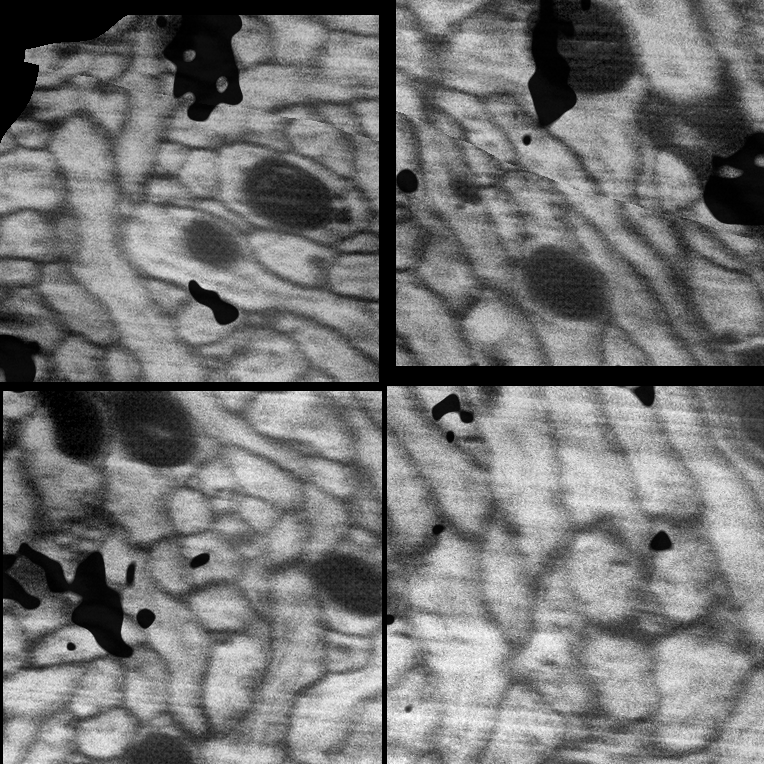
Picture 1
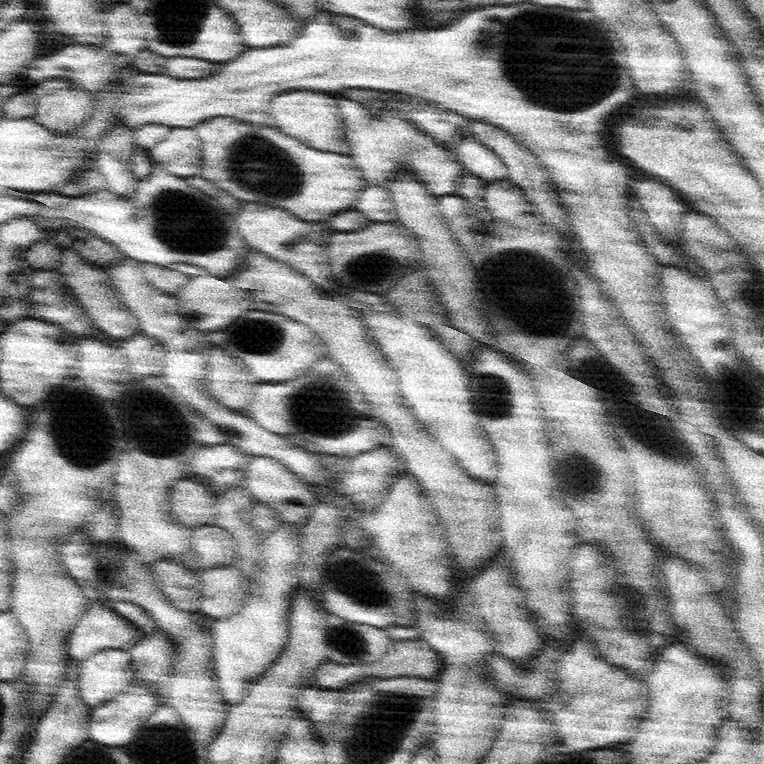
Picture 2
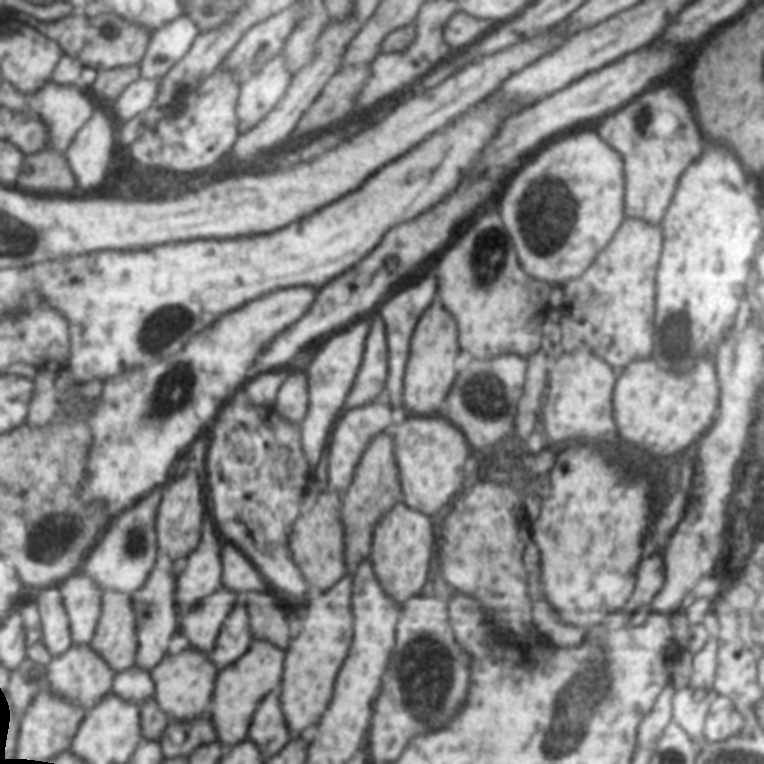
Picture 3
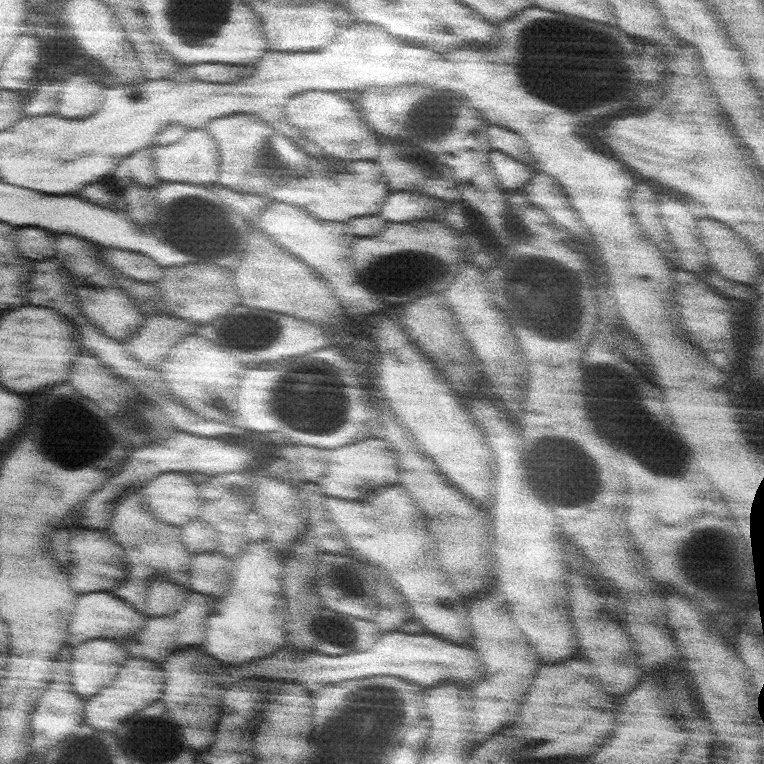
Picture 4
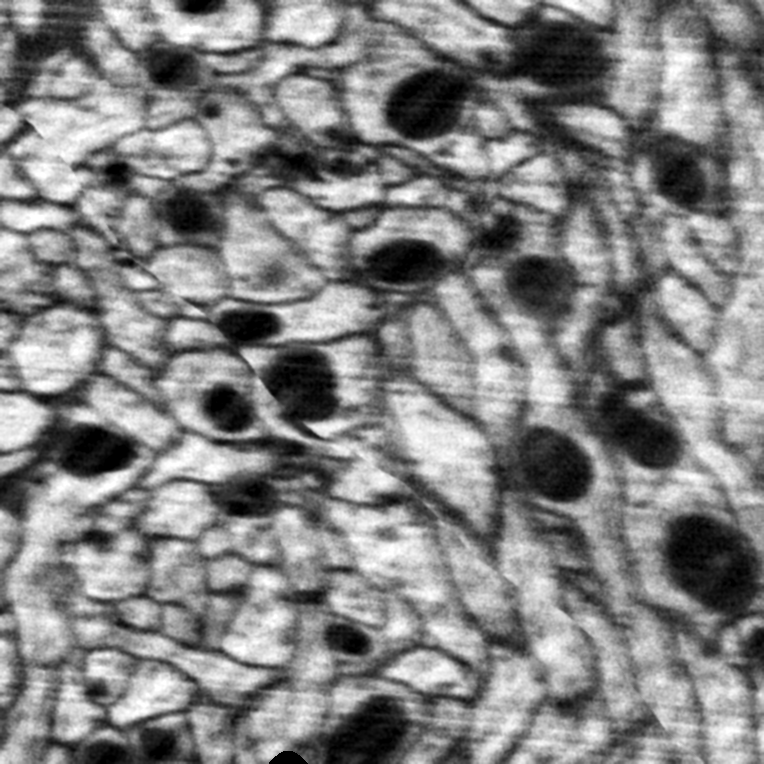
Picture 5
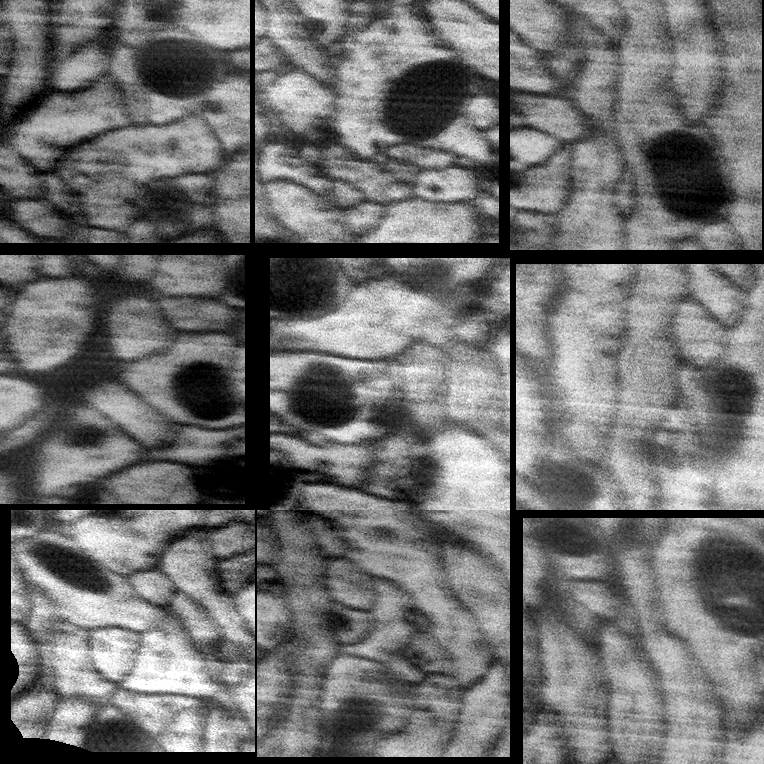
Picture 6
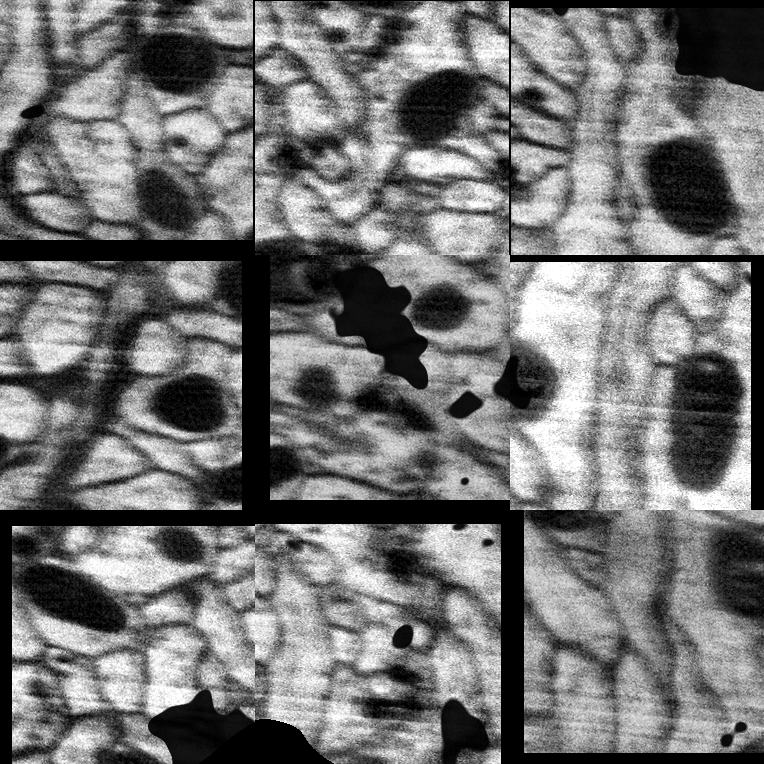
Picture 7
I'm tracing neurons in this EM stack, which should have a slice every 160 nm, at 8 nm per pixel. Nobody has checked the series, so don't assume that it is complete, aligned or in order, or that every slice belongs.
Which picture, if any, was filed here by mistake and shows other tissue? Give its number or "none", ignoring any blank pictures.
3

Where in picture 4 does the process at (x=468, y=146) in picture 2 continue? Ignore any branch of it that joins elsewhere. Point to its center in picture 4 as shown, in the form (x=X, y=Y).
(x=514, y=175)

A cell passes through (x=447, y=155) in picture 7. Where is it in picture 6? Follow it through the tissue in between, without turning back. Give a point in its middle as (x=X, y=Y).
(x=428, y=158)

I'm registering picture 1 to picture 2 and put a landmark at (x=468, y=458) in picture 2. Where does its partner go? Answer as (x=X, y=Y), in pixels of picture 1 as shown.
(x=467, y=459)

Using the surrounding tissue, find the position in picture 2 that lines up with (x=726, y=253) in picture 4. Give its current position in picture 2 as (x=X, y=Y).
(x=711, y=248)

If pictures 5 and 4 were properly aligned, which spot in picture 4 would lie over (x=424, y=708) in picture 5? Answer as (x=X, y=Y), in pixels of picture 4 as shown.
(x=414, y=698)

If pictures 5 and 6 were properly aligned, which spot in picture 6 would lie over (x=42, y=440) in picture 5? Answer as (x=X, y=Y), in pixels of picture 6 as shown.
(x=22, y=424)

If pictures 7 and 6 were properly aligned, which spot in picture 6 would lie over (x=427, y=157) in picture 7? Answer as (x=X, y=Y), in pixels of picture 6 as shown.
(x=417, y=145)

